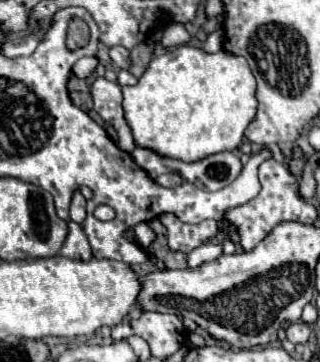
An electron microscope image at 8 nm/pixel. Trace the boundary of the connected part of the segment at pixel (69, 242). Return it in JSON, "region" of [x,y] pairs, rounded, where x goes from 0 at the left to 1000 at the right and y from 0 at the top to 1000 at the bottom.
{"region":[[[216,610],[216,644],[209,644],[203,677],[191,682],[191,704],[216,715],[278,715],[284,710],[278,666],[247,616]]]}

